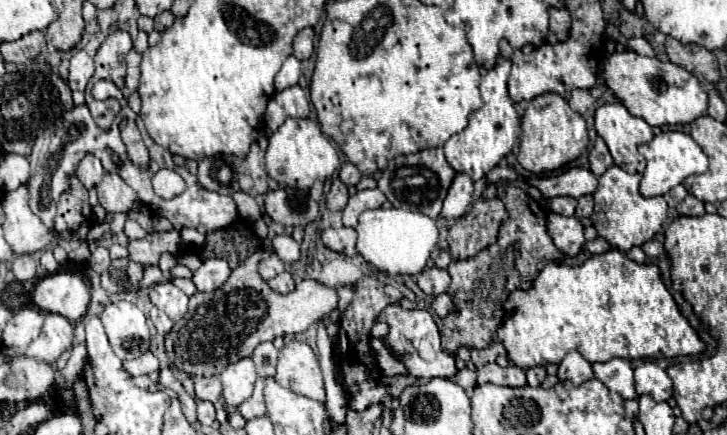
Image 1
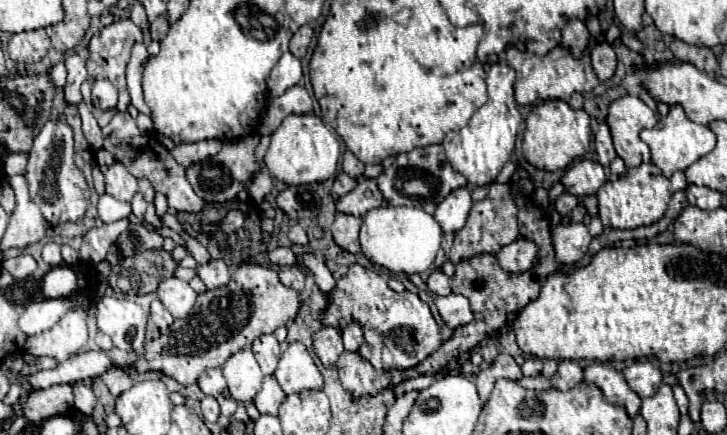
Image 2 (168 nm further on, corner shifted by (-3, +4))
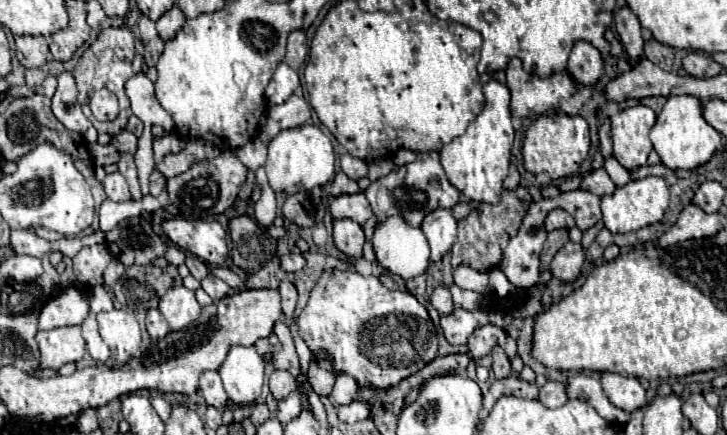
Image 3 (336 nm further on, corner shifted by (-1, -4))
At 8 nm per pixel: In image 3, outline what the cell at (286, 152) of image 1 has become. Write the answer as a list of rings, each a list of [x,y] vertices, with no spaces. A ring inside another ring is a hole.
[[[313,123],[295,127],[295,129],[283,129],[271,143],[269,143],[269,155],[265,161],[265,171],[269,185],[275,193],[297,193],[301,187],[305,191],[311,191],[317,185],[325,185],[335,175],[335,151],[331,139]]]

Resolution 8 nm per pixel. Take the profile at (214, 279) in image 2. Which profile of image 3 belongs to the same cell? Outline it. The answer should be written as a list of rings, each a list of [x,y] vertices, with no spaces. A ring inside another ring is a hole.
[[[207,275],[207,277],[201,281],[201,287],[203,287],[205,293],[207,293],[211,299],[215,299],[215,301],[219,301],[221,297],[225,297],[225,295],[231,291],[231,287],[229,287],[225,281],[221,281],[221,279],[213,277],[213,275]]]

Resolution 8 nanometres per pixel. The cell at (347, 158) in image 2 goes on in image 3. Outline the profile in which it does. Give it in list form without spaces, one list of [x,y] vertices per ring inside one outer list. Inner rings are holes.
[[[351,155],[341,157],[341,169],[349,179],[355,179],[355,181],[367,175],[367,163],[361,159],[355,159]]]

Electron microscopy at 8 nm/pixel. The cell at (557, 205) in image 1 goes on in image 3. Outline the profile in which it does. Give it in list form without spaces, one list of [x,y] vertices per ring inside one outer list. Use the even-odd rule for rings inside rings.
[[[553,209],[553,211],[547,215],[547,219],[545,219],[545,229],[547,229],[547,231],[561,229],[561,227],[571,229],[573,225],[575,225],[573,217],[571,217],[567,211],[563,211],[563,209]]]

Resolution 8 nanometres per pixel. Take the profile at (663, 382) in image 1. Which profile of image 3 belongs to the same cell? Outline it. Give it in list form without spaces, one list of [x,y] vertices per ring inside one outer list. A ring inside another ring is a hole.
[[[603,373],[601,385],[613,405],[635,411],[647,403],[647,393],[637,377],[625,377],[619,373]]]

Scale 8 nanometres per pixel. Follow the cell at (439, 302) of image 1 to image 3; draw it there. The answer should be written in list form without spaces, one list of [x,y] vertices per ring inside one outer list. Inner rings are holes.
[[[455,307],[453,313],[441,315],[441,329],[445,339],[451,345],[465,345],[469,335],[481,327],[487,325],[489,317],[485,311],[467,311],[461,307]]]

